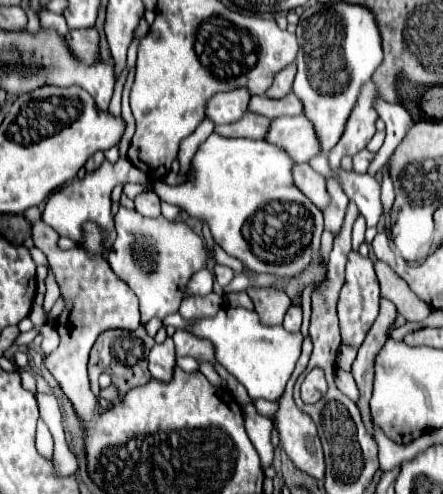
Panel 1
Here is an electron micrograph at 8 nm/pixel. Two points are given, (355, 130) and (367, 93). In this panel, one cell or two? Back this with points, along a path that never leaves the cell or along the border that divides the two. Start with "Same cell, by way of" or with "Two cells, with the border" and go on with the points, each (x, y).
Same cell, by way of (354, 129)

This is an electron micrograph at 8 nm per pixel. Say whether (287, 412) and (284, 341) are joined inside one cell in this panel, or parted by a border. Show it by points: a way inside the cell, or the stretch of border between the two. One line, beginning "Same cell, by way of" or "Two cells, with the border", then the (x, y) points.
Two cells, with the border (277, 401), (283, 395), (287, 382), (291, 379), (291, 376), (295, 371), (297, 360), (301, 355), (302, 343), (304, 339)

